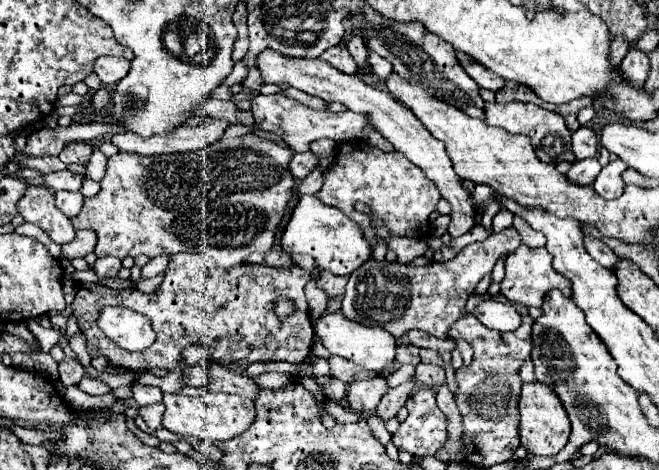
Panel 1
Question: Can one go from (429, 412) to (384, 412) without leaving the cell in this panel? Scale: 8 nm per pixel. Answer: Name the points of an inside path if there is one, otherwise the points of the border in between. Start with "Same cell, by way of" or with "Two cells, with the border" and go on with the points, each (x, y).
Two cells, with the border (405, 406), (406, 400), (415, 392), (416, 386)

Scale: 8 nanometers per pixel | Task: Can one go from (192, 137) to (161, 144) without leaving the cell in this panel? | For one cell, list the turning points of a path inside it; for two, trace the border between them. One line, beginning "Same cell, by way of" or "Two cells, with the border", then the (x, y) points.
Same cell, by way of (178, 143)

